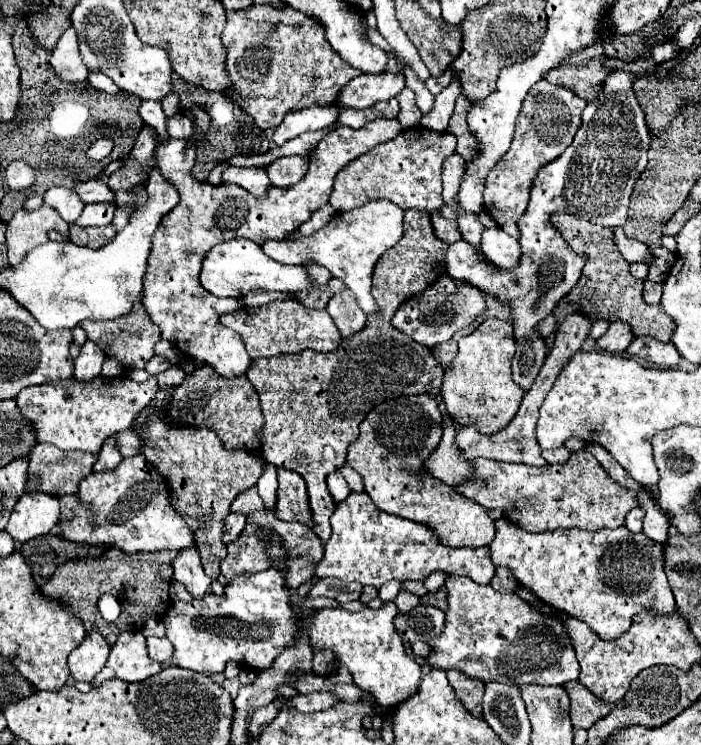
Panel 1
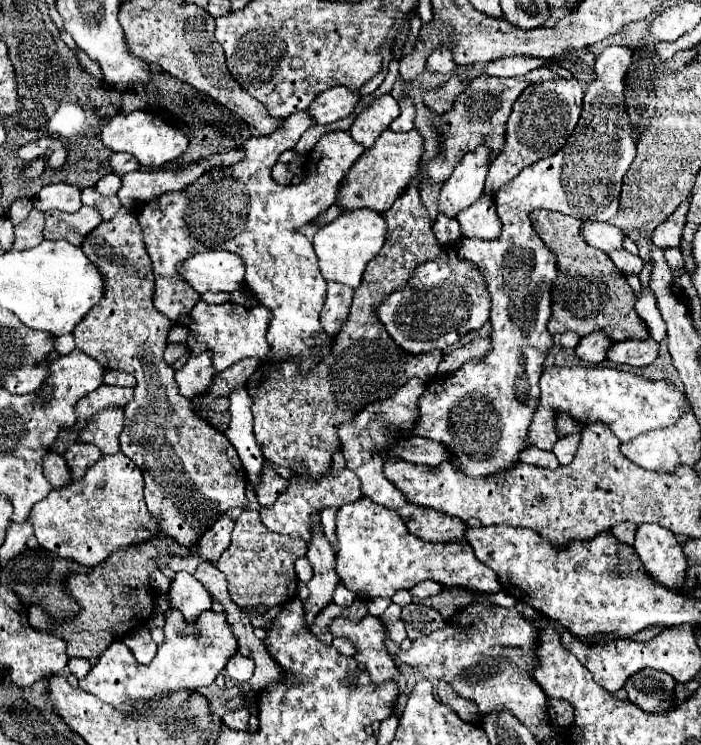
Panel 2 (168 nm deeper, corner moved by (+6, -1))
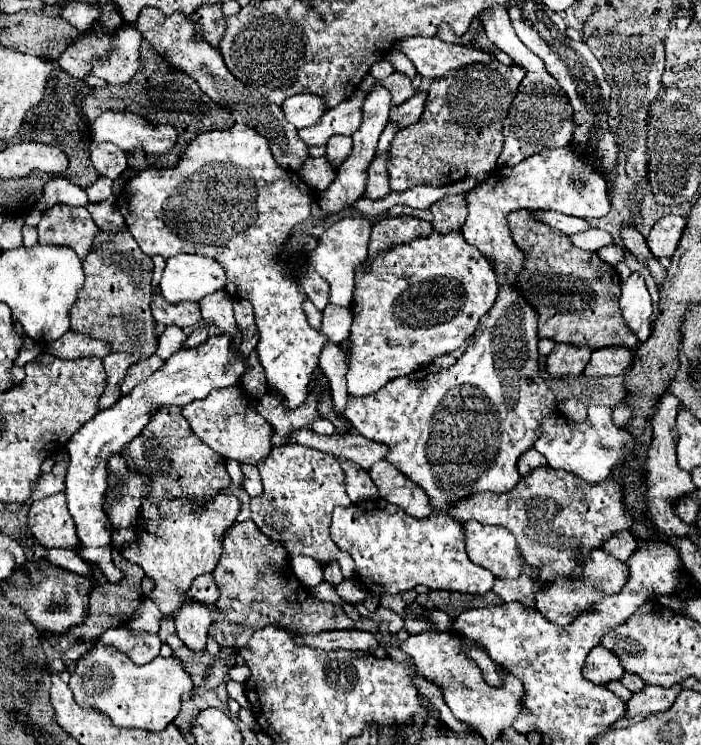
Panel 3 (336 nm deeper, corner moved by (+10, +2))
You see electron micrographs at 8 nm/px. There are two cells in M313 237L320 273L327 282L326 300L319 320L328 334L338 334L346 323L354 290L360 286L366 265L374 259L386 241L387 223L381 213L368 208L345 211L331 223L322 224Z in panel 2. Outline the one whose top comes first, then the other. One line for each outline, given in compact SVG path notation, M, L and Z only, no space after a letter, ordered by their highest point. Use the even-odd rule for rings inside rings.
M368 208L345 211L331 223L322 224L313 237L320 273L326 282L336 282L356 290L366 265L374 259L386 241L387 223L381 213Z
M327 282L326 300L319 320L328 334L338 334L346 323L352 306L354 290L342 283Z

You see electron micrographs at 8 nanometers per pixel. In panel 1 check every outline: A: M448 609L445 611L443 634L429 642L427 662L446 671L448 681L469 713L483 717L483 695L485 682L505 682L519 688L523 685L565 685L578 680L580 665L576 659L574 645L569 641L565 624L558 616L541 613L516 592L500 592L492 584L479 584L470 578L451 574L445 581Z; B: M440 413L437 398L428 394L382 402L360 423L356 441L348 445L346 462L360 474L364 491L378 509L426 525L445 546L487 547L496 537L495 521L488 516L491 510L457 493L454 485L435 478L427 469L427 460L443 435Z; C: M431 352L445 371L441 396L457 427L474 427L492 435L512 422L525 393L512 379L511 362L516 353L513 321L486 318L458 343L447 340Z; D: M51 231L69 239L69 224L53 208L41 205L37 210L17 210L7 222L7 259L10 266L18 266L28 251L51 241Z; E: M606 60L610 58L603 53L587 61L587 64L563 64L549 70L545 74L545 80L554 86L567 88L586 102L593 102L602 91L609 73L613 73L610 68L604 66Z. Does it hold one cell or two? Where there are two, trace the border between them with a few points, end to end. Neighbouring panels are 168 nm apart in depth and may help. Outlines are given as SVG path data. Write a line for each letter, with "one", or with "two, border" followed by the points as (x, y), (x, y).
A: two, border (446, 671), (449, 668), (459, 669), (465, 675), (476, 677), (484, 683)
B: one
C: two, border (458, 343), (456, 354), (447, 371)
D: one
E: one

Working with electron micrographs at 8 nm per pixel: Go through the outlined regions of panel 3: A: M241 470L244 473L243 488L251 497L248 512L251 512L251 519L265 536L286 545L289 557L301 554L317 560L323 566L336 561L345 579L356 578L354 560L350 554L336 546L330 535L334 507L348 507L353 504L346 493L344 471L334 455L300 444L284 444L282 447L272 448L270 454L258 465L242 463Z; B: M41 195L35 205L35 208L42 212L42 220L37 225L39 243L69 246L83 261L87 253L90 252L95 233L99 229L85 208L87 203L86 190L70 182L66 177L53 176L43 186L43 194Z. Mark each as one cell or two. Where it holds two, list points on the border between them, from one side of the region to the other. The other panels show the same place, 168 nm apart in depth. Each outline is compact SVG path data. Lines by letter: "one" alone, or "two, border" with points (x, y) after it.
A: two, border (257, 465), (263, 491), (260, 495), (251, 497)
B: two, border (84, 207), (57, 203), (48, 207), (43, 213)

